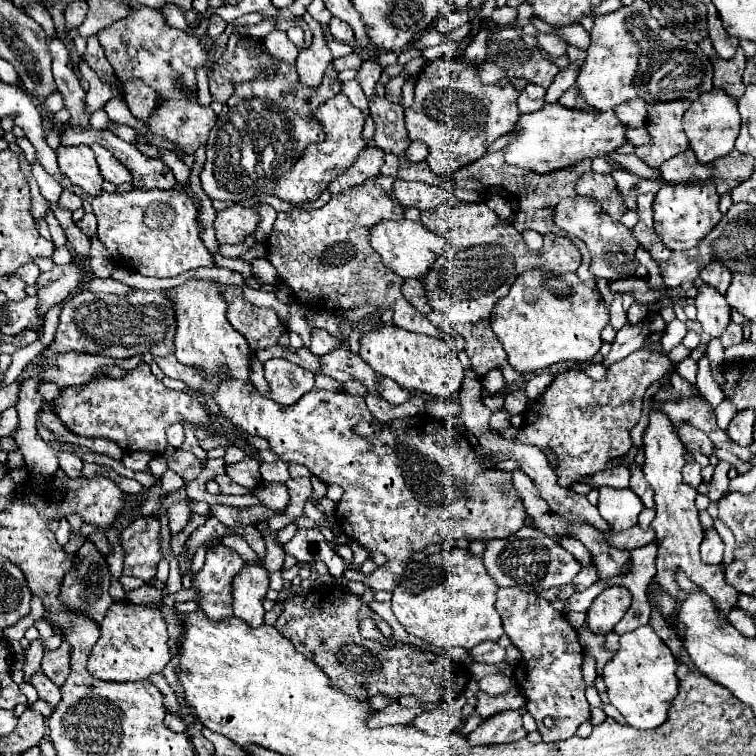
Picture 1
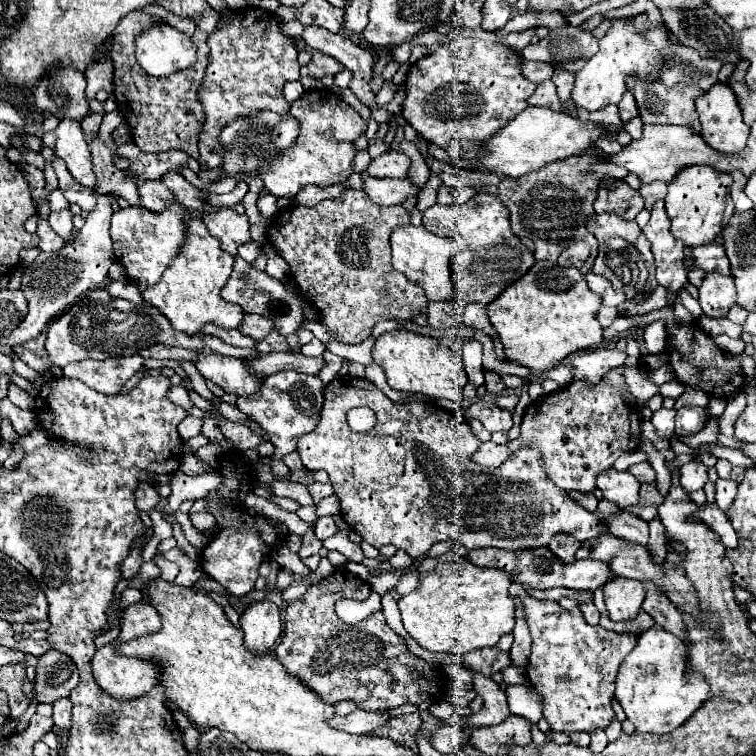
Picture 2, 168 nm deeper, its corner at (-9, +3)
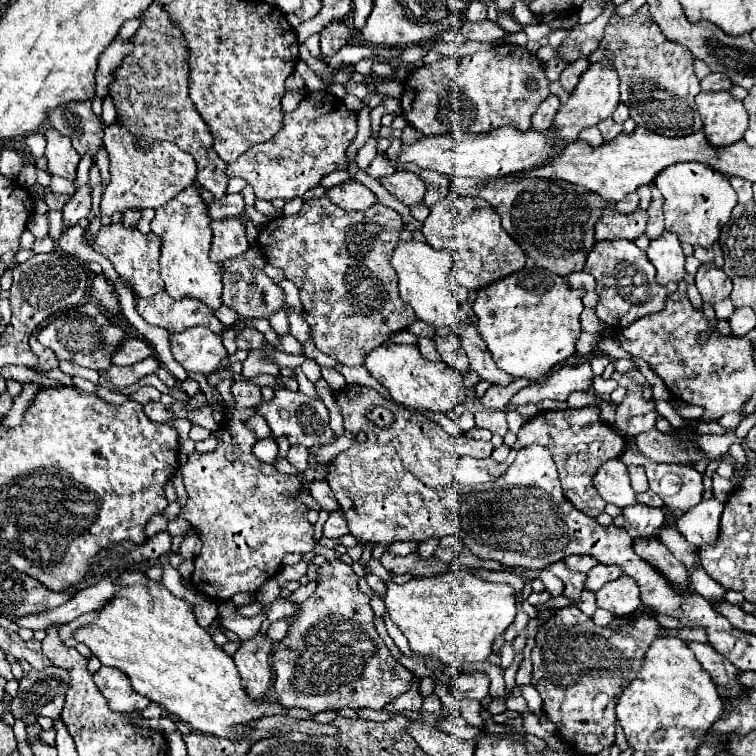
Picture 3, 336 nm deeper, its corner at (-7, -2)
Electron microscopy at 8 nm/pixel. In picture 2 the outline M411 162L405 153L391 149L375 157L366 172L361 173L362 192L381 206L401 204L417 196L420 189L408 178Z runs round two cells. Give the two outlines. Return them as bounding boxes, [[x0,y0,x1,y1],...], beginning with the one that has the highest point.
[[366,149,412,179],[361,172,420,206]]

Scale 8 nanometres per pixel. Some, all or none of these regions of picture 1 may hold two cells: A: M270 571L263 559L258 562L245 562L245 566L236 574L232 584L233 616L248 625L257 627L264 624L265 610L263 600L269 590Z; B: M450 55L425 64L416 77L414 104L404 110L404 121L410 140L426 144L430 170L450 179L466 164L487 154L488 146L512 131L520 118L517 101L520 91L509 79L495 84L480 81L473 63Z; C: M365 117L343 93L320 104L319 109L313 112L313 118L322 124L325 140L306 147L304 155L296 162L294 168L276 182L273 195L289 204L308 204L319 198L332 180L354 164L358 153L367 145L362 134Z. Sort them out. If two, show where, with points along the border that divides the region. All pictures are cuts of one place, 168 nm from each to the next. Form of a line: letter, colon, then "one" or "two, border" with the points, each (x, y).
A: one
B: one
C: one

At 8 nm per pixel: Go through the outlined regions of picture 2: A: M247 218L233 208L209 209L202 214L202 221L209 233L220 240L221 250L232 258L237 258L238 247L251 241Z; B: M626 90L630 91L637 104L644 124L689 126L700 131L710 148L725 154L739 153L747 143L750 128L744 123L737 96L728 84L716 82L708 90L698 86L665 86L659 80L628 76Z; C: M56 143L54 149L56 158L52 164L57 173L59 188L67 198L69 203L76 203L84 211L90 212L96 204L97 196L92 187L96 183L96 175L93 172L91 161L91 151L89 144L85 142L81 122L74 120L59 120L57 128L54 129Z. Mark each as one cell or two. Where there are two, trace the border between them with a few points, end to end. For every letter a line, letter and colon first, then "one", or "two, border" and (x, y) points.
A: one
B: two, border (705, 91), (694, 101), (700, 130)
C: two, border (56, 158), (62, 162), (69, 174), (78, 183), (91, 188)

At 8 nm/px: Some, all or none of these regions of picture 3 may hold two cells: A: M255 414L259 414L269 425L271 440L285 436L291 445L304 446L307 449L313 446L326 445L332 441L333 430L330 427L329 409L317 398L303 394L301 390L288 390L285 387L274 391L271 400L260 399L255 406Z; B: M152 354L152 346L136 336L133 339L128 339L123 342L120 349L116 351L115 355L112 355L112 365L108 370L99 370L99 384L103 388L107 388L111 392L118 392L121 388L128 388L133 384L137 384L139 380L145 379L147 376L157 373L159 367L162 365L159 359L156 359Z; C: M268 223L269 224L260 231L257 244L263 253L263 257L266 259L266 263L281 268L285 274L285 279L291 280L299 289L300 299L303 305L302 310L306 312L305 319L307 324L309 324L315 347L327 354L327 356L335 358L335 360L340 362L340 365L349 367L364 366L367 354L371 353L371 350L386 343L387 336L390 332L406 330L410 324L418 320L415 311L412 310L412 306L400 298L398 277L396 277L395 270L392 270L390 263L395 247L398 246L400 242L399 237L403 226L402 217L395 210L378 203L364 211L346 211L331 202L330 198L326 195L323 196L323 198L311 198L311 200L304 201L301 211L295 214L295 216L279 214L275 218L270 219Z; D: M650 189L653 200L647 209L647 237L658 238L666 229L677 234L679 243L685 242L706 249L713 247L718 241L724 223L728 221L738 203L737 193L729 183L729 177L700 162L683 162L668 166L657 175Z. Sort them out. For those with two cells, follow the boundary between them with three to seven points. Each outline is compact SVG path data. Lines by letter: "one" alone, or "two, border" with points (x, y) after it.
A: one
B: two, border (151, 355), (130, 365), (112, 364)
C: one
D: two, border (653, 185), (658, 189), (663, 198), (661, 208), (664, 228)

